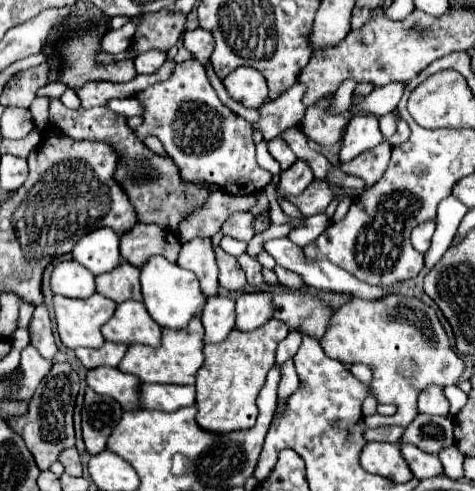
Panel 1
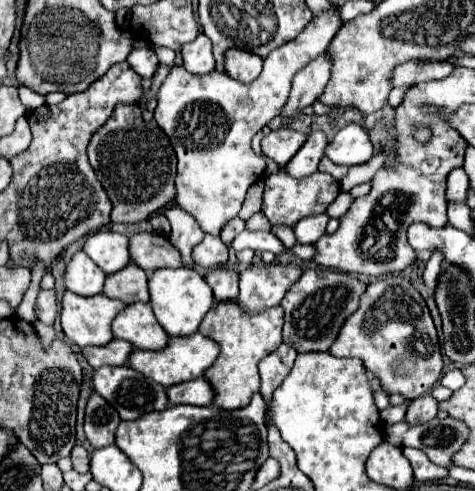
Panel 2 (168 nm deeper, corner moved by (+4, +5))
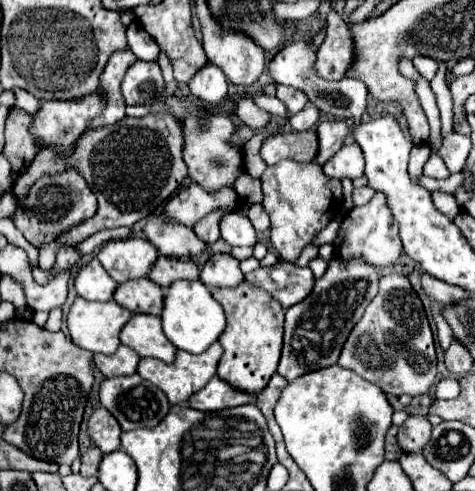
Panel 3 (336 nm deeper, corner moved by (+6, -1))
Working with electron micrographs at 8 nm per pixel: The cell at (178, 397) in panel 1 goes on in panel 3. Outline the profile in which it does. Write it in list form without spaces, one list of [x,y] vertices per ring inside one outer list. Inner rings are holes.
[[[214,375],[202,391],[194,393],[188,399],[188,405],[192,409],[200,409],[200,411],[220,411],[220,409],[226,409],[226,407],[252,403],[254,397],[256,395],[240,391],[240,389],[232,387],[230,383],[226,383],[224,379],[220,379],[218,375]]]

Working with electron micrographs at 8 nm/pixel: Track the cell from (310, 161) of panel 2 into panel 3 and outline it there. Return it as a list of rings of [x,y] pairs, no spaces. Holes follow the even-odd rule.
[[[324,121],[318,125],[320,135],[320,151],[316,157],[318,165],[324,165],[346,141],[350,135],[350,127],[346,121]]]

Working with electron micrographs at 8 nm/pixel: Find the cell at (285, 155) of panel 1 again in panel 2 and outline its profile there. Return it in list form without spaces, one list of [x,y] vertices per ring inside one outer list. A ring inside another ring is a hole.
[[[278,129],[262,139],[262,151],[266,157],[274,159],[280,167],[284,167],[296,155],[304,141],[306,141],[304,133],[292,129]]]

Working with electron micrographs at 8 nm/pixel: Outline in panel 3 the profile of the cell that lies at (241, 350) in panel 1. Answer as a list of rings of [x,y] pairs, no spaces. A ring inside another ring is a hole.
[[[244,281],[240,283],[240,287],[214,289],[212,297],[224,307],[228,321],[224,333],[218,339],[224,347],[224,355],[218,363],[218,377],[238,389],[260,393],[268,385],[268,379],[276,373],[280,361],[284,309],[266,291],[248,287],[248,283]]]

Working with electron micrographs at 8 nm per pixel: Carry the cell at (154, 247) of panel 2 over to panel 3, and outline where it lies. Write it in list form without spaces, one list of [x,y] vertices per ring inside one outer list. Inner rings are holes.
[[[158,257],[156,265],[148,275],[162,289],[168,289],[178,279],[198,279],[200,269],[192,259],[176,259],[176,257]]]

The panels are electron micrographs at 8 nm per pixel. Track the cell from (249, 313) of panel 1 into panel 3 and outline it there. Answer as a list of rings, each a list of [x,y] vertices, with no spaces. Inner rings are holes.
[[[278,261],[272,267],[258,267],[256,271],[248,273],[246,281],[266,289],[274,299],[280,301],[284,309],[288,309],[308,297],[308,291],[312,291],[314,275],[310,267]]]

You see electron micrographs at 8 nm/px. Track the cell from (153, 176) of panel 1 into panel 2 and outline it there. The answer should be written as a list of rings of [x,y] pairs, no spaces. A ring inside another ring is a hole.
[[[122,103],[116,105],[108,121],[92,135],[90,139],[90,163],[104,185],[110,201],[112,201],[112,223],[140,223],[148,221],[152,213],[164,209],[172,203],[172,169],[176,169],[176,159],[170,153],[172,145],[162,129],[150,121],[144,123],[142,111],[138,103]]]

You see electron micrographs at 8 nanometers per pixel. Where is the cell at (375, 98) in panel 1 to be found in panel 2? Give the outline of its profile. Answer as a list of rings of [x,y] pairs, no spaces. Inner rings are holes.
[[[406,61],[402,65],[394,67],[392,73],[392,87],[404,87],[404,85],[416,85],[422,81],[432,79],[444,79],[452,73],[452,65],[448,61]]]

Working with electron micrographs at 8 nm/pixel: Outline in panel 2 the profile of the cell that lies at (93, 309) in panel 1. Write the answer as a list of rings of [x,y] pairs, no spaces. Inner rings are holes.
[[[66,291],[60,311],[62,331],[80,347],[106,345],[112,339],[110,323],[122,309],[122,301],[108,299],[102,293],[94,297],[80,297]]]

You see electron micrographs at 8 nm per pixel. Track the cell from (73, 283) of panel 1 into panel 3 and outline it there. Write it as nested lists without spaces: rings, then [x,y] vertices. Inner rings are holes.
[[[96,257],[80,267],[74,285],[78,295],[88,301],[110,301],[118,287],[118,283],[104,271]]]

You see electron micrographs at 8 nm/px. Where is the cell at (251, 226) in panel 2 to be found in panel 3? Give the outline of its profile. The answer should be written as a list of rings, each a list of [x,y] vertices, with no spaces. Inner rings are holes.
[[[262,203],[248,205],[246,215],[248,215],[248,219],[252,221],[252,225],[254,225],[256,231],[268,231],[268,227],[270,227],[270,219],[268,219],[268,215],[266,215]]]

